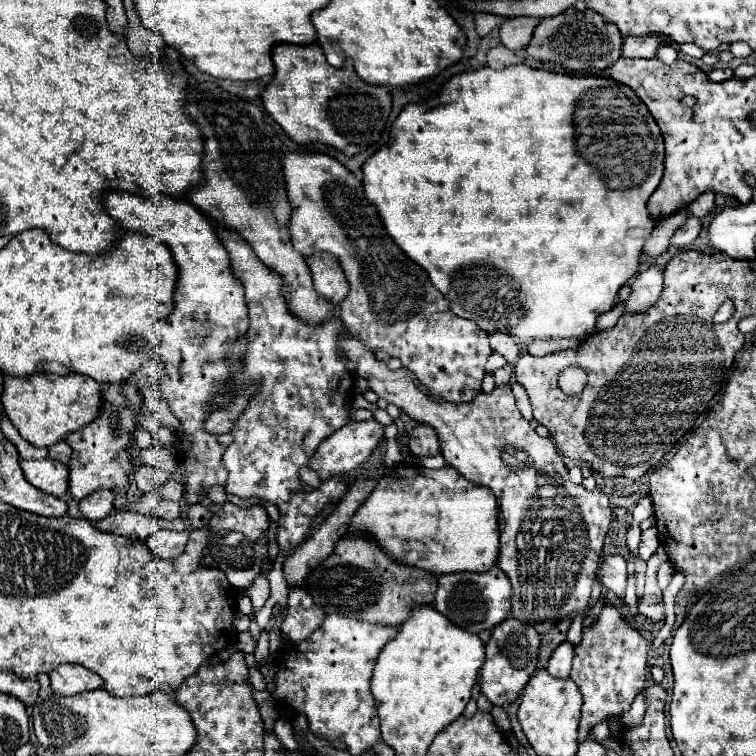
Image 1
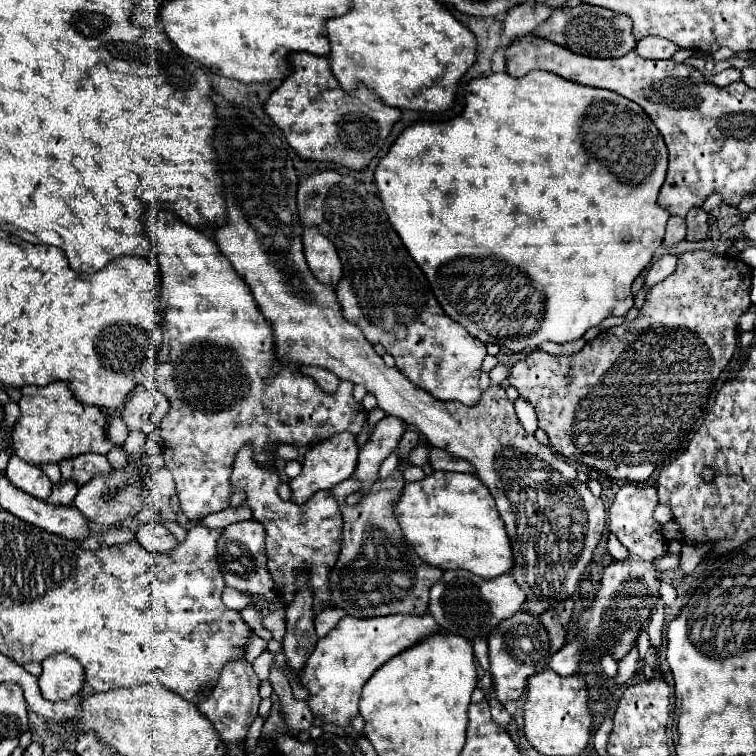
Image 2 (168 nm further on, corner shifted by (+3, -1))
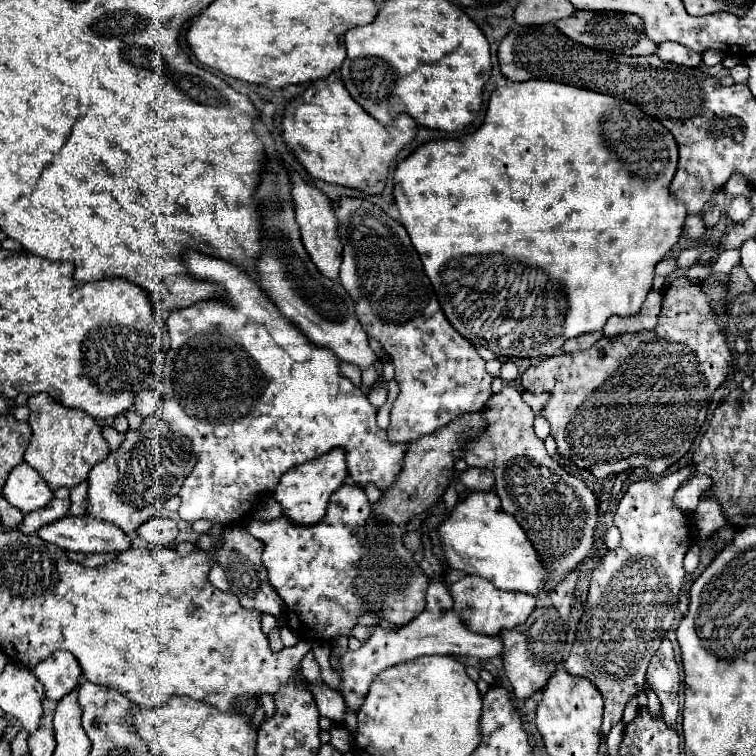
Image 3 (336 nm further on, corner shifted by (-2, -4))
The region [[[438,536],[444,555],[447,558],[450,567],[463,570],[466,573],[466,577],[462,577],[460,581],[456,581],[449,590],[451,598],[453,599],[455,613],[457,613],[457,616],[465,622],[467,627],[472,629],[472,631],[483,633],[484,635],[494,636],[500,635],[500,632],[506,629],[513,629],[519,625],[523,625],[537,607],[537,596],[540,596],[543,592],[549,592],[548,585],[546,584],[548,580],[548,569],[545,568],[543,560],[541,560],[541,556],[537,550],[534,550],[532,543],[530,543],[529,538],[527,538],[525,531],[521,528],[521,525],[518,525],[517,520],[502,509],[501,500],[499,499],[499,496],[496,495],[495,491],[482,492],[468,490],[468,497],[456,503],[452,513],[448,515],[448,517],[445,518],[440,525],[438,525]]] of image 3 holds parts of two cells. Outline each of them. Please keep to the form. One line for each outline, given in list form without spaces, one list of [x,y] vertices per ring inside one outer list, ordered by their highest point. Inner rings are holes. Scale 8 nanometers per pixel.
[[[468,490],[468,497],[456,503],[452,513],[438,525],[438,536],[450,567],[463,570],[469,575],[484,577],[502,591],[527,593],[535,597],[543,592],[549,592],[546,584],[548,569],[545,568],[541,556],[537,550],[534,550],[521,525],[518,525],[517,520],[502,509],[501,500],[495,491]]]
[[[466,574],[449,588],[457,616],[469,629],[484,635],[500,635],[501,631],[523,625],[537,607],[537,597],[527,593],[502,591],[491,581],[478,575]]]

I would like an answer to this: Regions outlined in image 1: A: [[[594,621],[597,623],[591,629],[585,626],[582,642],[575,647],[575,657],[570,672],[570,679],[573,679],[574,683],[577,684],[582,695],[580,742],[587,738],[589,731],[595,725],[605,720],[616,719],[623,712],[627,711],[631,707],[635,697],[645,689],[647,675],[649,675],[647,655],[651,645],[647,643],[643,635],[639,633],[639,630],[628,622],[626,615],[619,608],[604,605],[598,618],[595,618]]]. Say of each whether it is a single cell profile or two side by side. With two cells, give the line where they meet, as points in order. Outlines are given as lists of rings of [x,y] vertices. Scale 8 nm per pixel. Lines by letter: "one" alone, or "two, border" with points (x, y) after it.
A: one

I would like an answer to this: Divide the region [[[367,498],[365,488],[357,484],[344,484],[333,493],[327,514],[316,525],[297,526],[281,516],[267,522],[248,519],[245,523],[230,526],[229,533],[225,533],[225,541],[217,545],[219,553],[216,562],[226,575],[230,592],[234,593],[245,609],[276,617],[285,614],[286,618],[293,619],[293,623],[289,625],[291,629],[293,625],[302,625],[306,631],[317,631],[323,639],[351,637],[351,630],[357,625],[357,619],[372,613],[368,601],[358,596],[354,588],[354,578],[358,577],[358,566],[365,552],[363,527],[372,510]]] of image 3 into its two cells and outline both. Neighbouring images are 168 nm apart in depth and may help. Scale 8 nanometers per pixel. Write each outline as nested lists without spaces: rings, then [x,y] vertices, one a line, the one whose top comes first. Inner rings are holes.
[[[344,484],[333,493],[327,514],[316,525],[297,526],[290,524],[289,520],[282,516],[267,522],[252,519],[245,521],[247,531],[264,544],[261,560],[267,569],[269,583],[284,601],[286,618],[293,619],[293,623],[289,625],[291,629],[293,625],[302,625],[306,631],[317,631],[323,639],[335,639],[339,636],[349,638],[352,635],[351,630],[357,625],[357,619],[372,613],[368,601],[358,596],[354,588],[354,578],[358,577],[358,566],[365,552],[363,527],[372,510],[367,498],[365,488],[357,484]]]
[[[236,523],[230,528],[229,533],[225,533],[225,541],[221,541],[221,545],[217,545],[219,553],[217,553],[216,562],[226,575],[230,592],[234,593],[245,609],[257,610],[262,614],[276,617],[285,614],[284,601],[269,583],[267,569],[261,560],[264,544],[247,531],[245,523]]]

